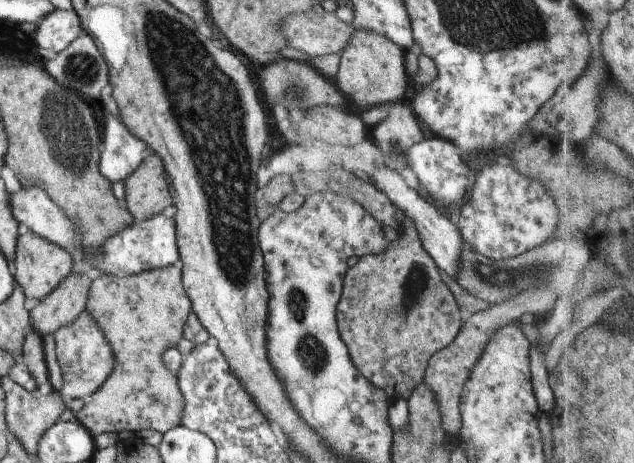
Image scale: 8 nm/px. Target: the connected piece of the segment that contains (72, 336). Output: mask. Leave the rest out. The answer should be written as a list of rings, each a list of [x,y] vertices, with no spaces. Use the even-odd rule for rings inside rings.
[[[86,309],[77,317],[76,321],[72,321],[66,327],[60,327],[54,333],[54,339],[56,355],[64,380],[61,388],[62,397],[68,403],[73,399],[87,400],[114,369],[114,353],[112,353],[108,339],[104,337],[102,329],[98,327],[98,323],[92,319],[92,315]]]

